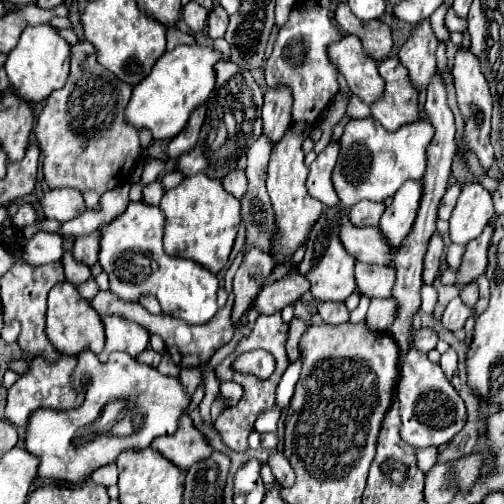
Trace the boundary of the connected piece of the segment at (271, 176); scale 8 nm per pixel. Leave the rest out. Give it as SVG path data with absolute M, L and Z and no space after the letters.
M294 124L288 128L288 132L272 146L270 164L268 164L268 180L266 188L274 206L276 224L278 224L278 238L274 242L274 262L280 264L286 256L292 256L296 248L306 240L310 228L322 214L322 204L308 194L306 180L308 180L308 166L304 164L304 152L302 142L308 136L312 124Z

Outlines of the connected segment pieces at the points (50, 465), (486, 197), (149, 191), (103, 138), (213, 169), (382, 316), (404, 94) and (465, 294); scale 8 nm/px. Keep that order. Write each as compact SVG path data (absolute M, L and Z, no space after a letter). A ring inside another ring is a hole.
M90 350L78 354L78 364L72 374L72 386L82 390L82 379L88 380L85 386L85 400L78 410L56 412L56 410L36 410L26 428L26 450L40 460L38 476L66 482L66 484L82 484L88 476L118 458L118 454L126 448L146 448L154 438L164 434L174 434L178 430L180 418L188 414L192 398L178 378L160 374L154 366L140 364L132 356L124 352L110 354L108 362L100 362ZM128 400L124 402L124 412L114 416L112 432L92 430L98 420L102 408L108 402ZM128 416L128 436L120 434L120 422Z
M476 182L464 184L458 204L450 216L452 242L468 244L470 240L482 234L482 230L490 224L492 218L494 218L494 206L490 192Z
M156 180L144 188L144 202L148 202L148 204L158 204L162 200L162 196L164 196L164 188L162 188L160 180Z
M82 40L72 46L68 80L64 88L52 92L34 128L44 156L42 170L48 188L76 188L84 194L86 208L94 210L106 190L128 180L136 160L148 156L148 148L136 142L136 128L126 120L130 94L132 86L104 70L90 42Z
M232 62L216 64L216 88L206 104L206 122L202 126L202 132L194 150L178 158L178 170L184 176L208 174L212 178L224 178L230 170L236 168L238 158L244 156L252 146L252 142L262 134L260 108L262 108L262 92L254 82L252 74ZM218 120L222 120L228 128L228 136L222 146L216 146Z
M372 300L368 314L366 314L366 324L370 330L388 330L390 324L396 322L396 300Z
M398 58L382 60L378 70L386 82L386 90L384 96L370 106L374 120L378 120L390 132L408 122L420 120L420 94L412 80L408 80L408 72Z
M472 282L472 284L462 286L460 298L464 300L464 304L468 304L468 308L474 308L474 304L478 300L478 282Z

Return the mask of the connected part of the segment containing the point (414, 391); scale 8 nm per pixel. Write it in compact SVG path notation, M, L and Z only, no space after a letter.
M412 346L404 356L402 378L398 382L398 400L400 400L400 418L402 428L400 436L414 448L440 446L450 442L466 422L466 408L460 394L454 390L440 364L428 360L426 354L416 352Z

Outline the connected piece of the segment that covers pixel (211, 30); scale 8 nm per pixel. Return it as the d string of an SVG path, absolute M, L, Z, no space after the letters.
M214 4L214 8L208 12L208 36L210 38L224 36L226 26L228 26L228 14L224 12L224 8L220 8L220 4Z

